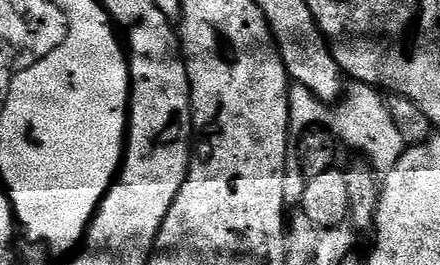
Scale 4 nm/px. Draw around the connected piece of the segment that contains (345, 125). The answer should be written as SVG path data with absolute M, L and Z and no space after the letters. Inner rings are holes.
M351 83L337 101L338 109L331 114L330 124L328 123L329 131L333 132L343 145L346 143L348 147L355 148L367 160L363 161L378 174L392 171L408 147L404 138L400 138L397 133L387 101L384 96L382 100L382 96L383 93L371 85Z

